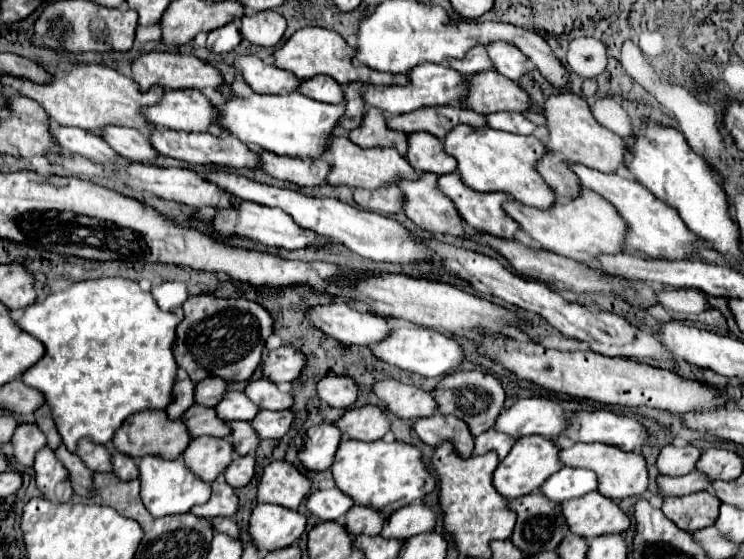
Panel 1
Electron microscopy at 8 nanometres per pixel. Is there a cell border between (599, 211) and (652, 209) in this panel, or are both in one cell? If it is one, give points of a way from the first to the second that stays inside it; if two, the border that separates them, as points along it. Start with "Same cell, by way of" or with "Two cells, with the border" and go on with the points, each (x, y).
Two cells, with the border (581, 187), (594, 190), (600, 197), (604, 198), (604, 201), (610, 202), (615, 206), (619, 216), (623, 217), (623, 220), (626, 222), (625, 248)

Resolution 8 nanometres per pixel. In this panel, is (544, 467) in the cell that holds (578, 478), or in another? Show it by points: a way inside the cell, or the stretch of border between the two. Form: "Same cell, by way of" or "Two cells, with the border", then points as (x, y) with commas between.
Two cells, with the border (539, 491), (545, 480), (555, 475), (564, 466)

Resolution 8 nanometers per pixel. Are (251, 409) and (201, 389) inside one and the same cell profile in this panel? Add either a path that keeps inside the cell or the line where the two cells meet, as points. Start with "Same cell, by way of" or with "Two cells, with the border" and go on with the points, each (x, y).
Two cells, with the border (215, 409), (215, 406), (217, 406), (217, 404), (221, 400), (223, 400), (225, 394), (228, 391)

